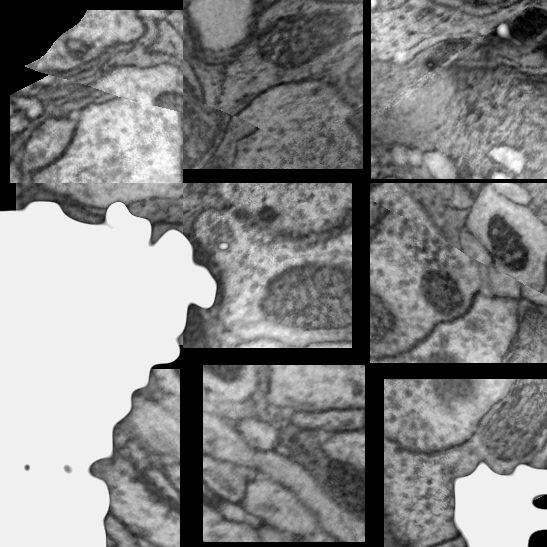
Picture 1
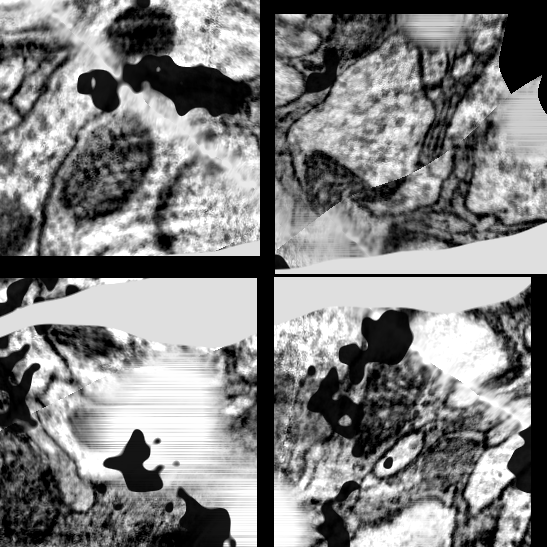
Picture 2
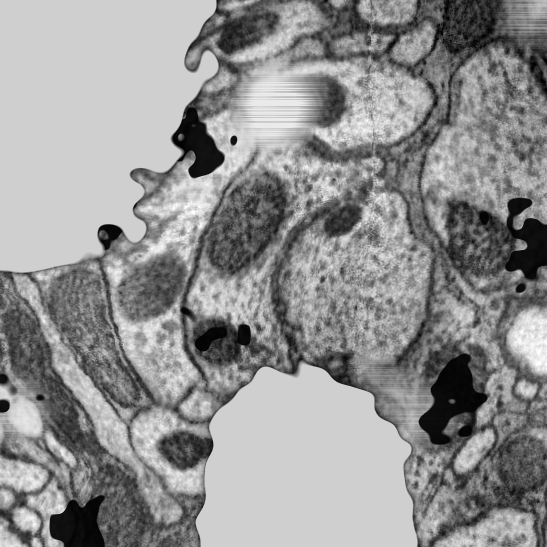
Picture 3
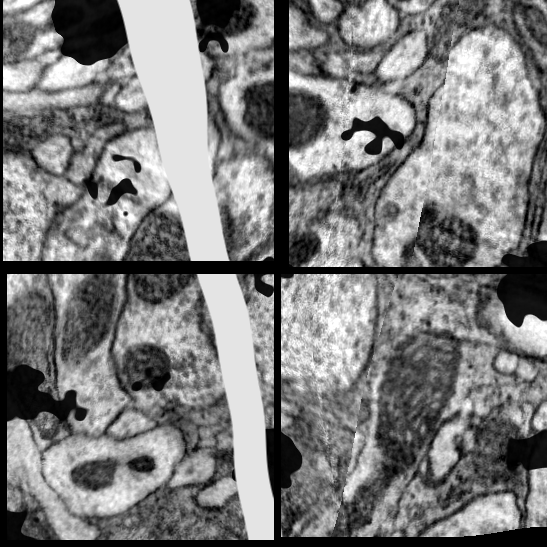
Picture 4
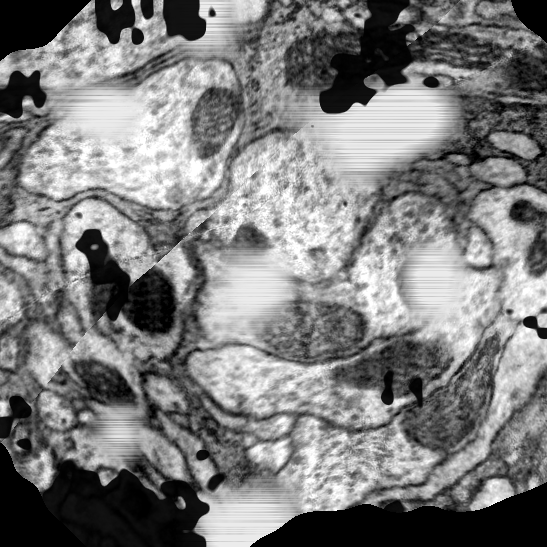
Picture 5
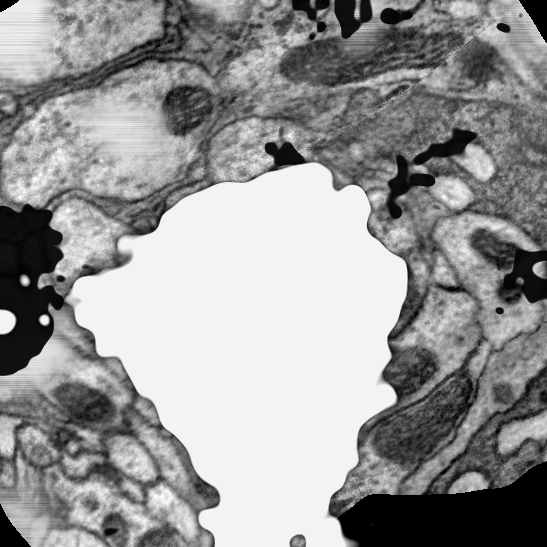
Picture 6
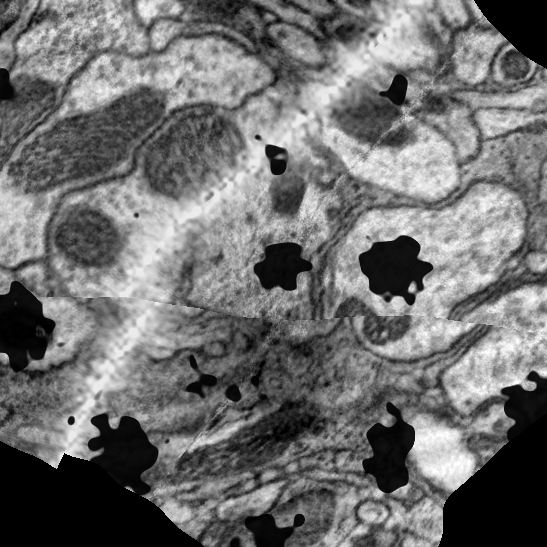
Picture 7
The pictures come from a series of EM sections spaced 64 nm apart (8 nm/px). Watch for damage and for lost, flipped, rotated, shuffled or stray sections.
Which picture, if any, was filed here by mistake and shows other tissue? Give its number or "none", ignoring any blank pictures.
none

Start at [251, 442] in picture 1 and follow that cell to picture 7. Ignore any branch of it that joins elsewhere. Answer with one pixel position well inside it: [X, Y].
[296, 43]

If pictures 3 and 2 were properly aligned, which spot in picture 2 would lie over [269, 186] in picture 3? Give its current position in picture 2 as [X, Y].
[128, 130]

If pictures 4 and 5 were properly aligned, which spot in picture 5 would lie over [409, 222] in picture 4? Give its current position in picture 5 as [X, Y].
[174, 172]

